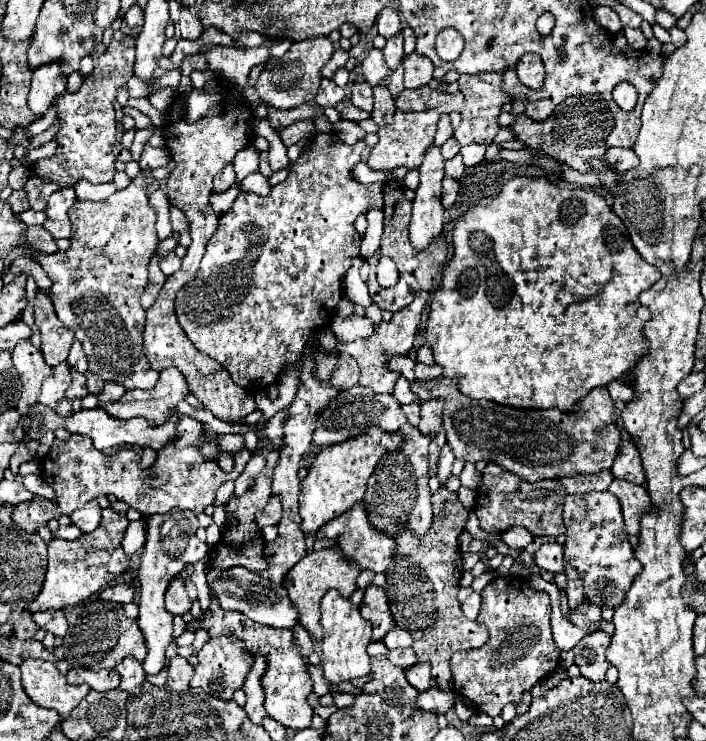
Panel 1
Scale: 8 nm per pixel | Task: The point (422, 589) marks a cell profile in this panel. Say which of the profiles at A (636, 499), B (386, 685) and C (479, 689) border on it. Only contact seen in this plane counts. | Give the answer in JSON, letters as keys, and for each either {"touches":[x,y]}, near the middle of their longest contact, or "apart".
{"A":"apart","B":"apart","C":{"touches":[467,649]}}

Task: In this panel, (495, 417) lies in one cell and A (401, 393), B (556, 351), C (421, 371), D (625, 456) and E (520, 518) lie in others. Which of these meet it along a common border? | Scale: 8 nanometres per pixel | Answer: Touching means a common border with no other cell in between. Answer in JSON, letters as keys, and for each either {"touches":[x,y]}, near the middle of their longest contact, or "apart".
{"A":{"touches":[415,392]},"B":{"touches":[515,406]},"C":{"touches":[428,380]},"D":{"touches":[618,452]},"E":{"touches":[518,475]}}

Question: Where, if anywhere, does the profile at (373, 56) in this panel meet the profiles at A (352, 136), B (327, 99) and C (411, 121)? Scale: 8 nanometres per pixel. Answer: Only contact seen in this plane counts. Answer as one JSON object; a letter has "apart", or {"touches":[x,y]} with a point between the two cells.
{"A":"apart","B":"apart","C":"apart"}

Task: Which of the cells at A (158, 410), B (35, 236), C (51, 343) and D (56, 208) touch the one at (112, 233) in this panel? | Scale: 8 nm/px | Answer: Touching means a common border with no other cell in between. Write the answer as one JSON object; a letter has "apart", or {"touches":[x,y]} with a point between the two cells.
{"A":{"touches":[147,388]},"B":{"touches":[47,253]},"C":{"touches":[60,320]},"D":{"touches":[70,219]}}

